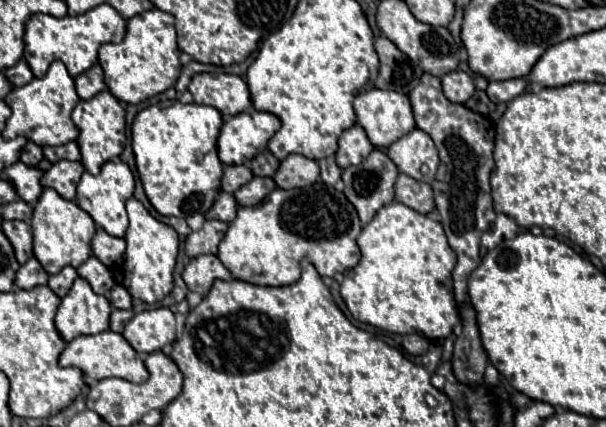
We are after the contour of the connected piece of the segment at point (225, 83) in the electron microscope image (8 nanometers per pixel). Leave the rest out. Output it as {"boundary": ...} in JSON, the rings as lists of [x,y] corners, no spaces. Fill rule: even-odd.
{"boundary":[[[199,73],[191,79],[189,91],[193,93],[195,103],[219,109],[225,119],[247,111],[247,107],[251,105],[249,87],[239,75]]]}

